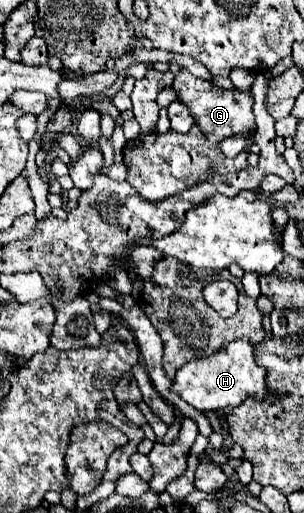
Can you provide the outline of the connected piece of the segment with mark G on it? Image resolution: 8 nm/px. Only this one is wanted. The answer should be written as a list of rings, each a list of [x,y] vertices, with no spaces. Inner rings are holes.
[[[181,69],[179,75],[173,81],[173,91],[177,93],[177,97],[181,99],[183,105],[189,107],[191,117],[195,121],[197,127],[201,127],[205,139],[213,145],[217,145],[221,139],[231,137],[231,135],[241,135],[241,133],[249,133],[255,129],[255,117],[251,115],[251,103],[253,97],[249,91],[227,91],[217,87],[211,81],[203,81],[195,75],[191,75],[187,69]]]

